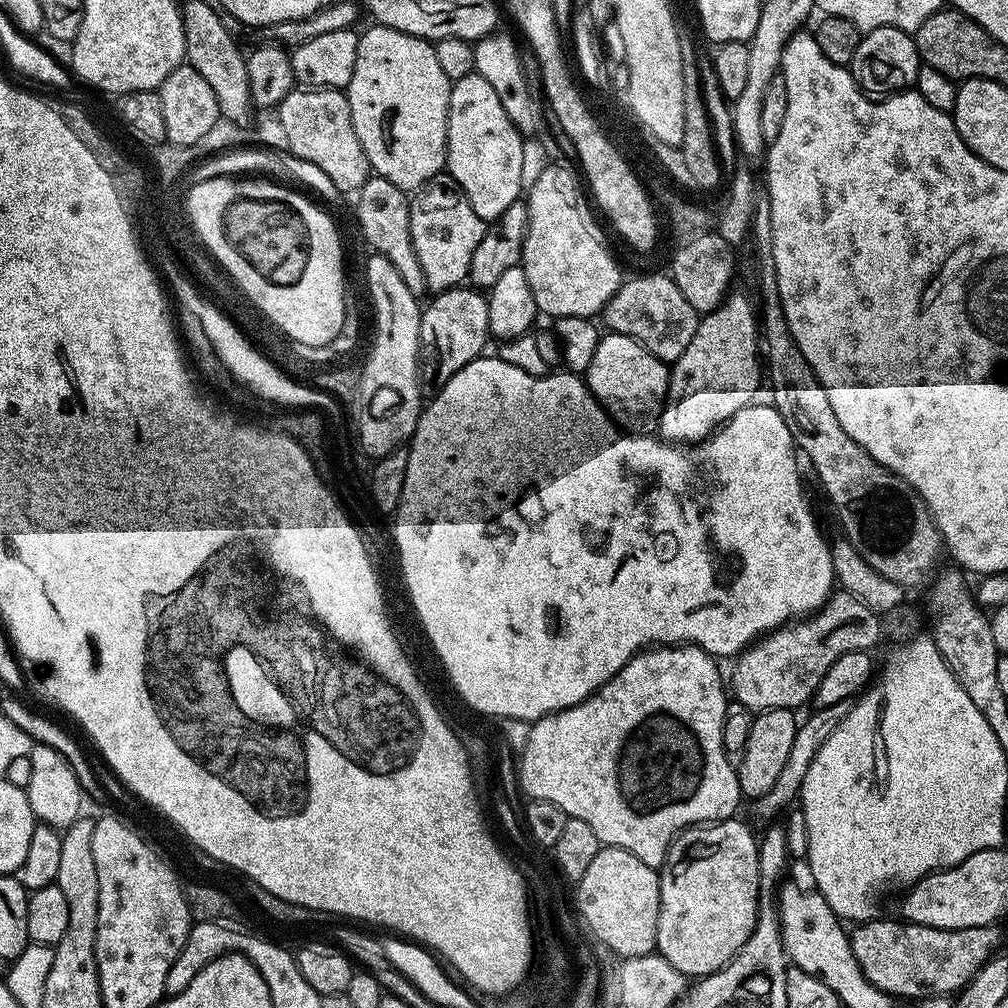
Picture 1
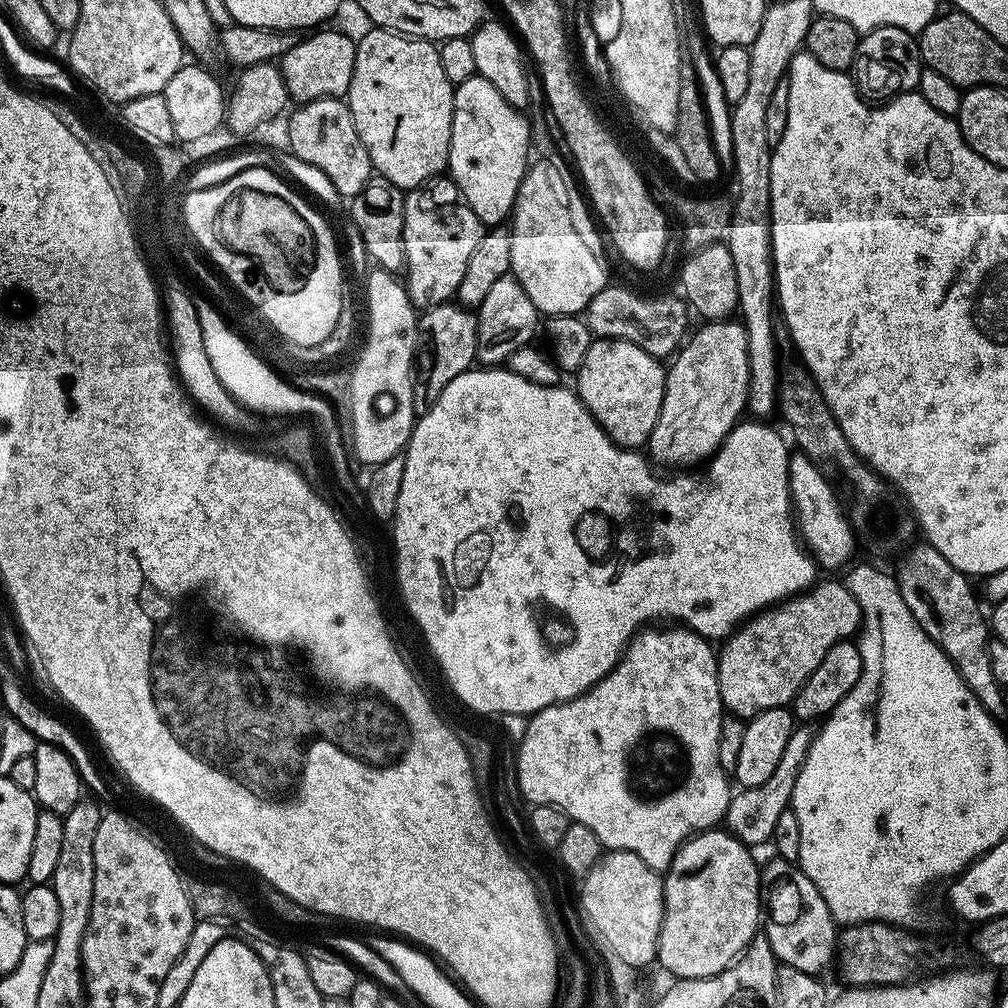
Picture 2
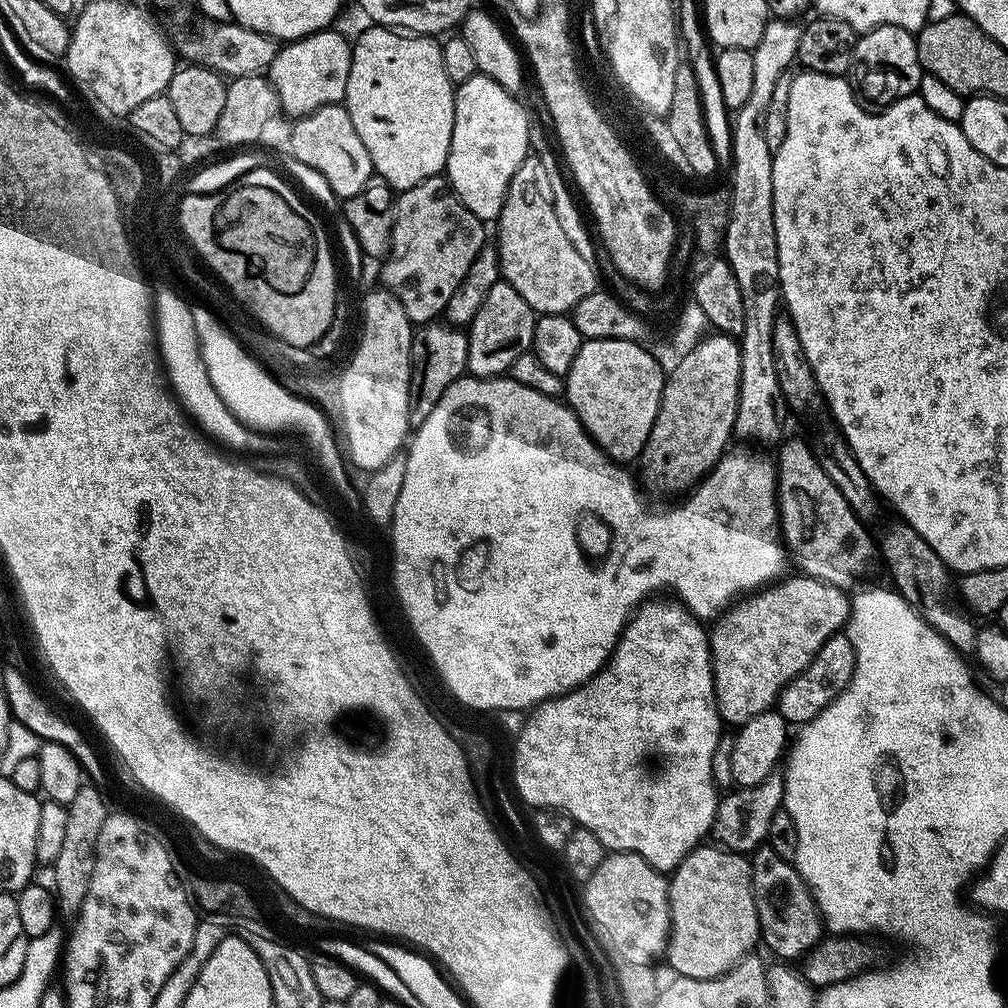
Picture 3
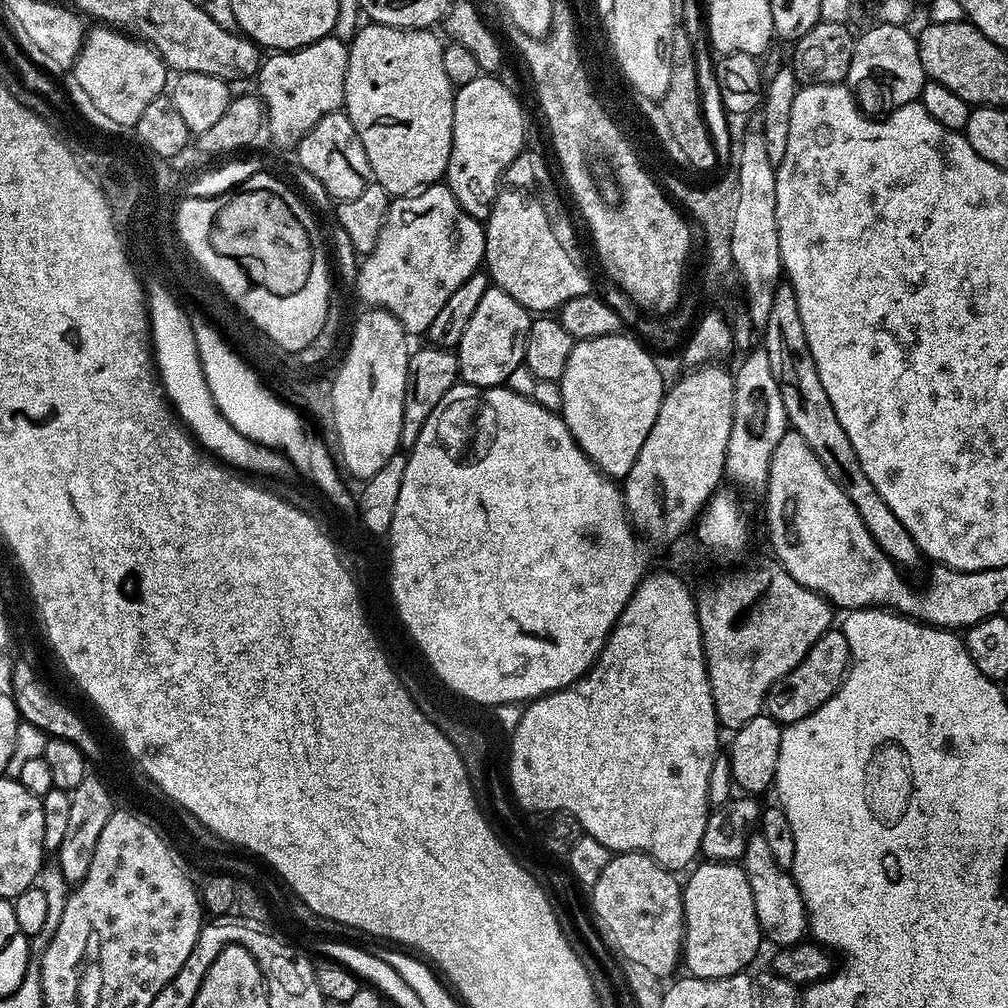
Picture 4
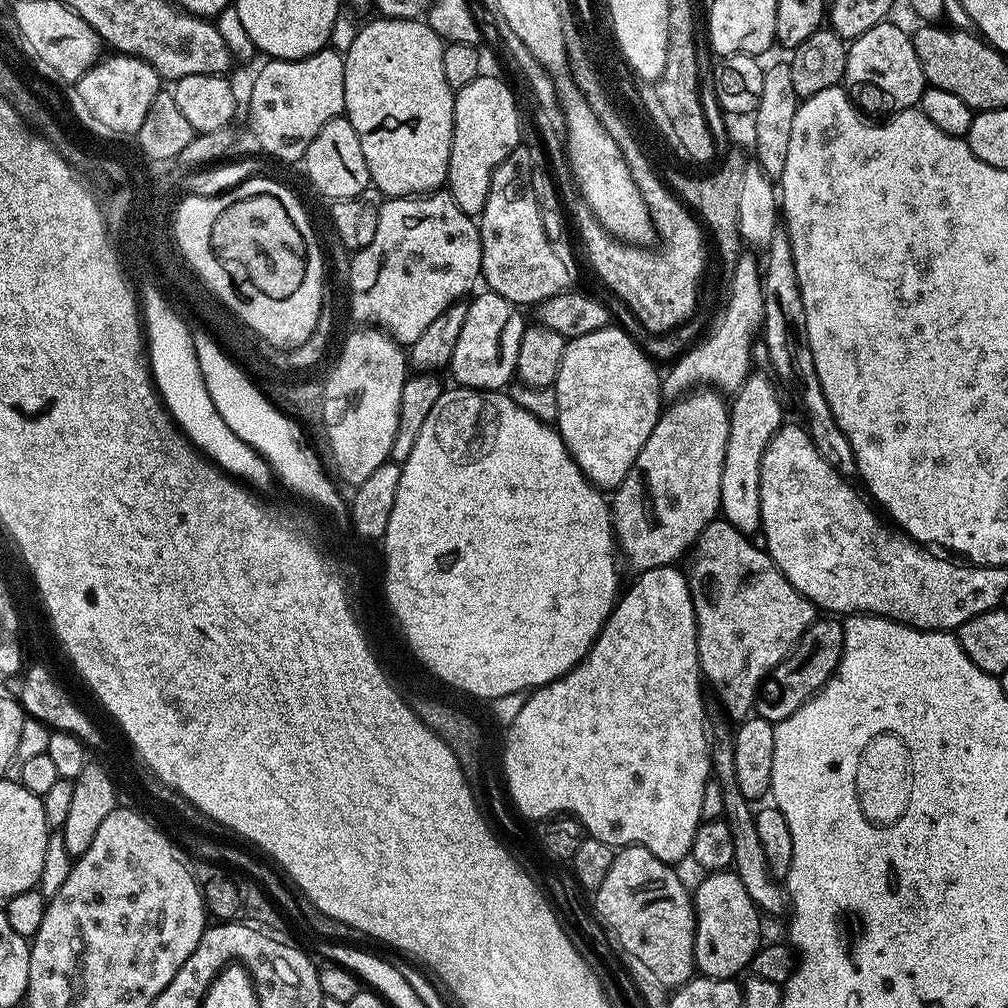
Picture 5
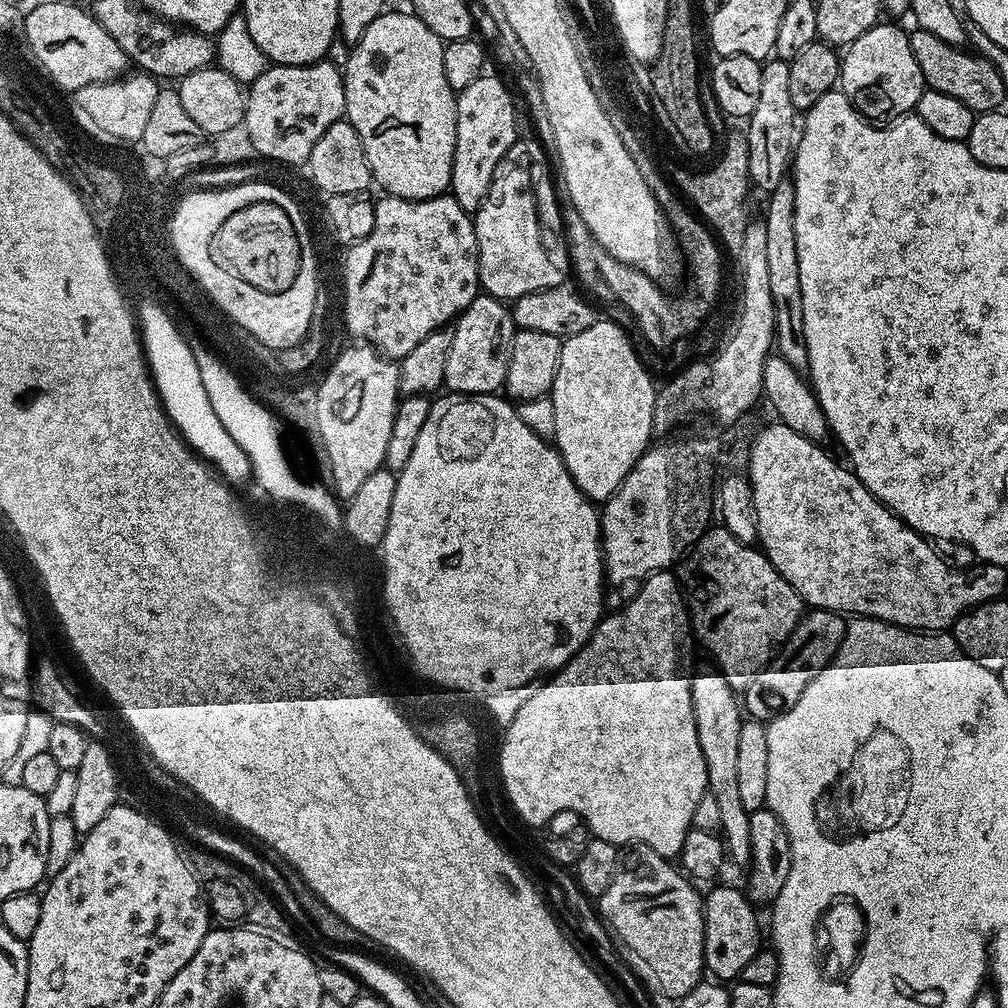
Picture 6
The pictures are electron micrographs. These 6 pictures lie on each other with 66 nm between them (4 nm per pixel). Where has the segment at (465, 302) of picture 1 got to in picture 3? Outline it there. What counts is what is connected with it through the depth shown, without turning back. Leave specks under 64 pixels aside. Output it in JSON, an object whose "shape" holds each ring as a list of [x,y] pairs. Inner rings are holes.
{"shape":[[[433,322],[415,329],[412,338],[412,381],[410,382],[410,418],[413,429],[430,418],[430,410],[438,406],[438,398],[456,380],[468,372],[468,333],[447,322]]]}

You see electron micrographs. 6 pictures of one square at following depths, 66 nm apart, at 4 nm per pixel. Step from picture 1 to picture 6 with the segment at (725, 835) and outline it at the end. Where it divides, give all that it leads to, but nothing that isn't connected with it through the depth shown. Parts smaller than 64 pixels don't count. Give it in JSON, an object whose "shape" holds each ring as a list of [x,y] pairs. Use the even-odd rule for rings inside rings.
{"shape":[[[716,888],[703,897],[704,906],[704,968],[713,972],[720,982],[732,982],[740,977],[750,958],[762,950],[757,909],[743,891],[736,888]]]}

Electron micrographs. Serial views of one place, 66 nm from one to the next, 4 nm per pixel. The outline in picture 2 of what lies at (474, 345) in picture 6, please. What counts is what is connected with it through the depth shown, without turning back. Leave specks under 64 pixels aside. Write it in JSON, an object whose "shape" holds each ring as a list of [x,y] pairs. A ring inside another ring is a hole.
{"shape":[[[509,274],[498,278],[493,288],[482,298],[476,312],[478,326],[478,346],[476,359],[484,366],[500,366],[514,354],[514,350],[522,350],[533,343],[532,335],[536,332],[536,323],[542,320],[541,313],[537,312],[534,302],[530,302],[530,294],[522,290],[522,286],[515,276]]]}

